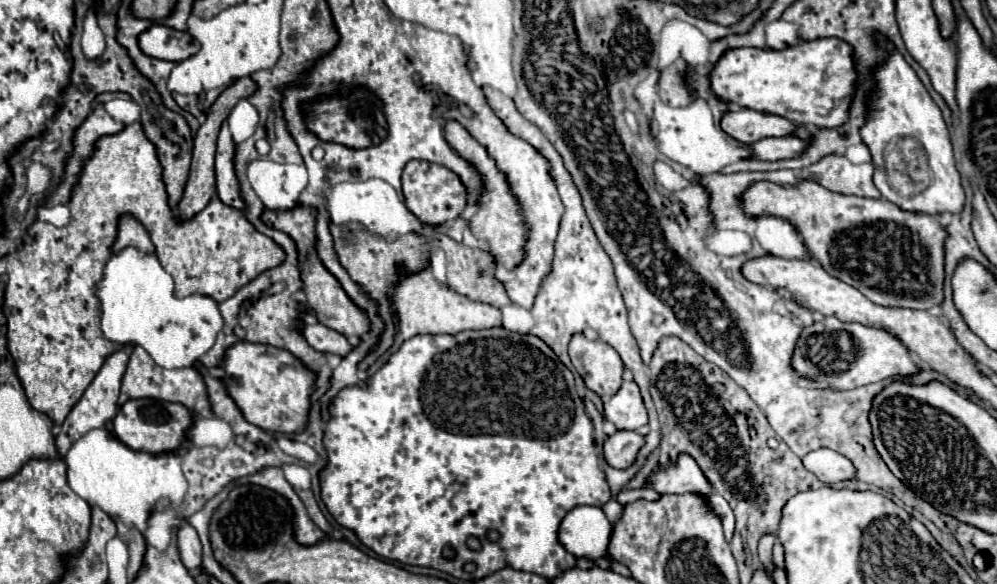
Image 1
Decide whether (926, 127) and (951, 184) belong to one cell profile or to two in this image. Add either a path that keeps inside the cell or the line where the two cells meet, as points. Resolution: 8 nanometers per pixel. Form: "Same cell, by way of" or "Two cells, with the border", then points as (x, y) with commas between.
Same cell, by way of (938, 166)

